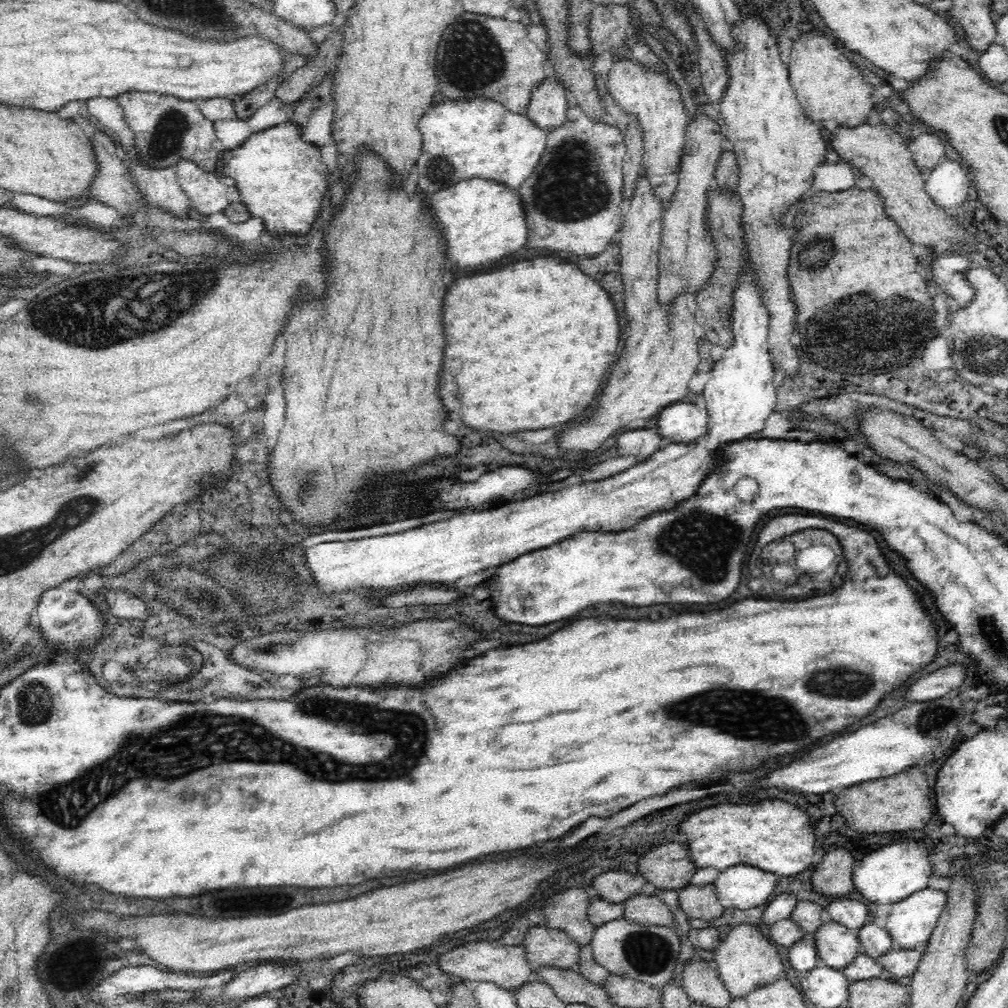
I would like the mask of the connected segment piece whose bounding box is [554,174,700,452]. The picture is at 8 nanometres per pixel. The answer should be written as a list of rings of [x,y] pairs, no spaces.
[[[641,176],[626,212],[623,240],[619,242],[619,269],[624,286],[624,310],[628,320],[628,337],[624,340],[622,356],[618,358],[612,376],[608,378],[596,410],[574,426],[564,426],[554,434],[556,448],[562,452],[594,452],[604,440],[620,431],[645,429],[648,420],[690,397],[688,380],[696,373],[700,362],[699,339],[694,337],[697,301],[690,295],[678,299],[672,311],[658,307],[659,246],[661,244],[662,207],[650,191],[646,177]]]

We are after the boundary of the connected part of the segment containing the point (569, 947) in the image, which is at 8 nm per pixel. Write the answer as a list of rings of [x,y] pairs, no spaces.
[[[532,928],[524,941],[526,957],[530,958],[530,965],[538,970],[540,967],[554,968],[566,971],[577,971],[581,967],[582,947],[574,942],[563,931],[548,928]]]

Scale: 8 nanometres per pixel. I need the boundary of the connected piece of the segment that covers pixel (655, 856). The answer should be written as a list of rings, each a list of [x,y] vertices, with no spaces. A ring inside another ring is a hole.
[[[667,842],[639,860],[641,876],[656,888],[682,890],[691,884],[698,867],[691,859],[689,842]]]

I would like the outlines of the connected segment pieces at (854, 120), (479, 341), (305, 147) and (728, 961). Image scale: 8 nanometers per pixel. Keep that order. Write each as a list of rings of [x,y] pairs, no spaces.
[[[803,34],[791,46],[790,63],[788,64],[789,77],[792,88],[797,96],[798,102],[801,104],[802,110],[806,116],[815,123],[826,122],[826,120],[835,120],[840,127],[854,128],[866,124],[868,114],[872,112],[872,96],[874,94],[874,86],[866,82],[864,74],[856,68],[856,64],[852,64],[834,44],[834,40],[826,38],[826,36],[818,36],[818,34]]]
[[[536,258],[532,262],[514,262],[504,270],[490,274],[476,274],[458,278],[452,282],[448,296],[444,298],[444,328],[446,328],[446,352],[442,366],[442,400],[450,412],[450,420],[462,420],[476,430],[494,430],[494,432],[518,432],[518,430],[540,430],[554,424],[564,424],[584,408],[588,408],[598,392],[598,386],[604,380],[606,366],[614,360],[614,352],[620,342],[620,328],[616,310],[608,294],[586,274],[582,274],[574,264],[560,264],[554,258]]]
[[[292,122],[252,132],[242,146],[225,151],[222,172],[234,178],[242,202],[230,203],[225,215],[234,224],[250,217],[263,218],[270,232],[310,232],[322,196],[328,190],[328,169],[318,146],[303,139],[301,127]]]
[[[743,923],[734,926],[730,933],[721,941],[718,950],[714,952],[716,968],[724,981],[725,987],[733,993],[733,998],[743,998],[754,988],[776,980],[780,974],[785,974],[784,962],[780,958],[778,944],[768,940],[758,924]]]

